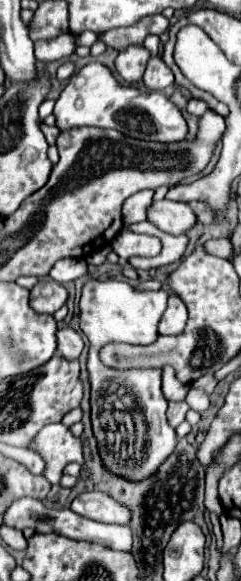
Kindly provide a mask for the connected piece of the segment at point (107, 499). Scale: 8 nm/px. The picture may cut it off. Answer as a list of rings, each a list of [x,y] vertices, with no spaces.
[[[99,490],[79,494],[71,502],[71,510],[79,516],[85,516],[89,520],[103,522],[103,524],[129,524],[131,522],[131,510],[125,504],[119,504],[115,498]]]

